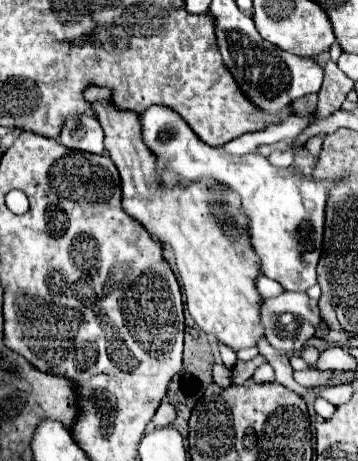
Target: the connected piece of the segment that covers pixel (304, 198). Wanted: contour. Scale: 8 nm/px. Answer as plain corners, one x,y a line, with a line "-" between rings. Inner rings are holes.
151,106
141,116
141,130
145,146
155,154
157,176
163,188
171,190
181,180
213,178
241,196
243,212
249,220
249,242
267,278
293,292
305,292
317,282
315,266
323,248
325,206
331,188
341,182
339,178
333,182
313,180
311,176
303,176
295,166
277,168
257,152
233,156
225,152
225,148
213,148
205,144
177,112
165,106

